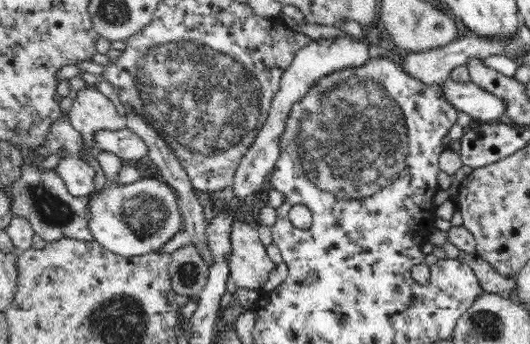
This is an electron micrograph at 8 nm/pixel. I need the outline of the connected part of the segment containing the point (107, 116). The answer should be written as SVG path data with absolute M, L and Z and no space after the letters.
M95 87L81 90L68 111L71 127L81 135L79 157L86 162L86 156L98 152L95 133L100 130L116 131L126 128L125 116L119 115L115 104L103 96Z

